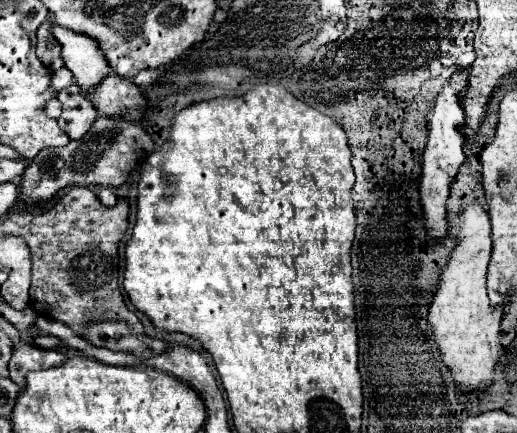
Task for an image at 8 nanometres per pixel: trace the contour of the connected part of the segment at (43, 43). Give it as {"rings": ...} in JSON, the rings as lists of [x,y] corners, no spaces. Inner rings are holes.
{"rings":[[[48,18],[40,28],[38,28],[38,46],[36,46],[36,56],[50,68],[58,70],[64,66],[62,56],[60,56],[60,44],[56,44],[56,38],[50,36],[52,28],[52,18]]]}

